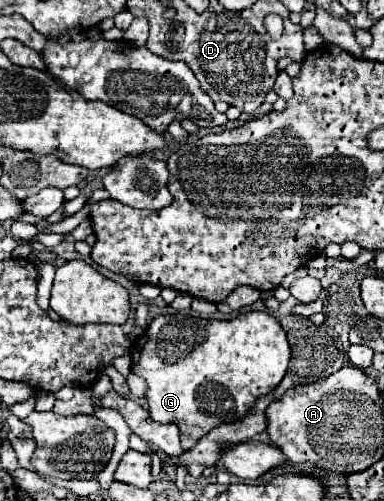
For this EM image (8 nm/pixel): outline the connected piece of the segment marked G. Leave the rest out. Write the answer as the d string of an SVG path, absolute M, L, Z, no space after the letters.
M267 311L241 313L229 321L189 315L159 315L131 345L133 373L147 381L145 401L149 405L151 419L157 423L177 423L185 451L189 451L197 439L209 433L213 427L241 419L253 407L257 397L271 393L281 383L289 365L289 357L291 349L285 331Z

